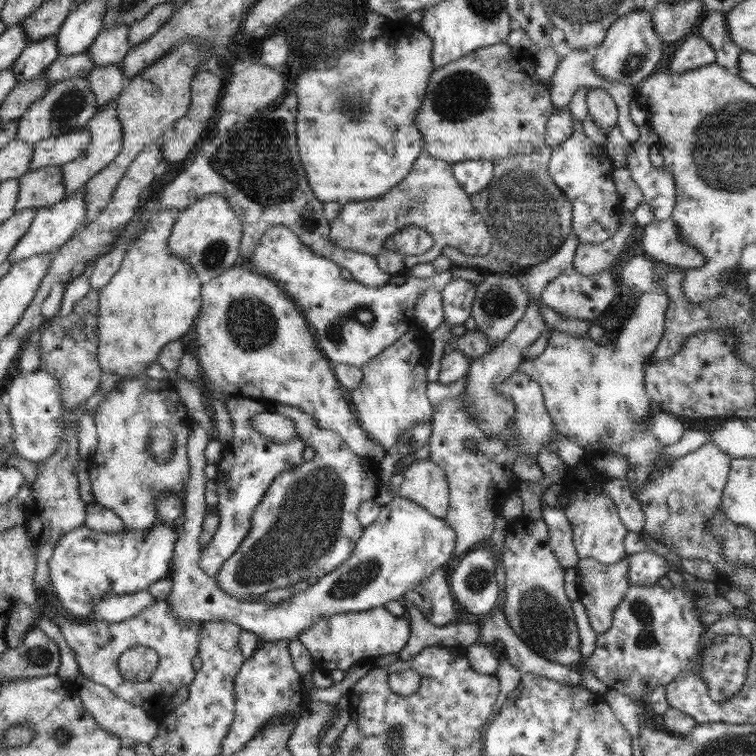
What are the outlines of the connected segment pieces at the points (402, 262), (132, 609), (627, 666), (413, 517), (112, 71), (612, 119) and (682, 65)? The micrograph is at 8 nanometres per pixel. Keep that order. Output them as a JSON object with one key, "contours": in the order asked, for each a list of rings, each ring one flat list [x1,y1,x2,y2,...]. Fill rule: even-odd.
{"contours":[[[422,151,414,161,414,166,412,166,410,172,402,179,402,182,392,187,385,195,376,199,349,202,343,205,340,214,329,223,331,226,330,241,336,243,338,247,375,255,382,272,387,272,389,275,409,270,412,265,418,263,432,262,432,260,442,255,442,249,446,246,458,249,460,252,467,254,468,258,484,256,491,249,492,235,481,213,472,206,468,193,462,189,462,185,454,178,452,166,453,164,438,160],[407,226,417,226,417,228,424,230,433,238,432,248,428,252,421,255,407,255,384,247,386,238,390,238,392,234,400,232]],[[136,591,123,595,108,595,96,604,96,609,92,613,94,621,104,621,107,623,122,622,122,620,134,617,154,601,154,596,150,591]],[[686,581,682,588,673,584,670,589,665,589,659,584,654,584,654,586,631,584,625,597,615,608,610,628,597,635,596,649,592,655,586,657,584,670,593,672,602,683,606,684,608,690,616,689,642,703,645,703,644,697,656,687,666,686,684,671,686,673,700,671,708,683,711,701,716,705,729,701,746,682,752,646,748,638,742,638,736,634,716,636,710,644,705,645,703,636,708,628,701,621,704,612,700,612,694,604,696,594]],[[198,424,187,439,190,476,183,496,185,507,179,522,175,556,167,575,172,579,172,592,166,601,170,605,170,611,174,613,174,618,178,615,186,621,232,622,254,633,261,641,292,640,298,638,302,631,324,615,366,611,385,605,390,600,401,600,412,587,455,558,456,531,444,519,430,514,422,506,397,497,381,507,378,518,370,526,363,527,362,536,356,542,350,559,326,576,318,577,318,581,306,590,278,604,238,601,220,590,215,579,198,567,201,556,200,533,207,508,206,480,213,473,213,467,207,463,205,456,211,440,209,433]],[[122,62,102,67,94,67,88,75,91,90,96,94,98,111,106,107,106,103,117,99,129,80,122,71]],[[591,88,586,94,586,104,596,126,605,136,608,136,612,127,617,124,620,112,614,99,600,88]],[[693,32,682,41,680,49,676,51,670,62,668,72,669,74,681,74,686,69,712,64,715,60,716,53,712,45,700,33]]]}

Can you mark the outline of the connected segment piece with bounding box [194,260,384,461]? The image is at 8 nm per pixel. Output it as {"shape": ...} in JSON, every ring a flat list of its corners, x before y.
{"shape":[[241,260,216,278,202,283,201,307,194,326,198,336,196,358,204,371,202,378,210,382,208,386,214,394,238,395,266,404,288,404,310,414,319,428,334,432,356,456,372,461,384,456,383,449,362,431,351,404,344,398,344,389,336,380,332,362,317,345,297,305,275,281,252,270,247,261]]}

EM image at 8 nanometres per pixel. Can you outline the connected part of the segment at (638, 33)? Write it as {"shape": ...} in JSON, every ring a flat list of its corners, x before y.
{"shape":[[642,7,618,18,608,27,604,40,599,45,590,47,589,51,594,55,592,65,599,76,611,82,622,82,637,87,642,80,653,74,652,70,658,66,662,58,662,50,666,46,658,31,654,29,651,12]]}

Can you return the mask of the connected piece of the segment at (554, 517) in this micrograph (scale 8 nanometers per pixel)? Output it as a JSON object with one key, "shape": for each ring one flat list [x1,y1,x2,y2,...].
{"shape":[[543,504,542,520,550,528,550,546,564,571,575,569,581,560,574,547,572,523,562,509,550,508]]}

